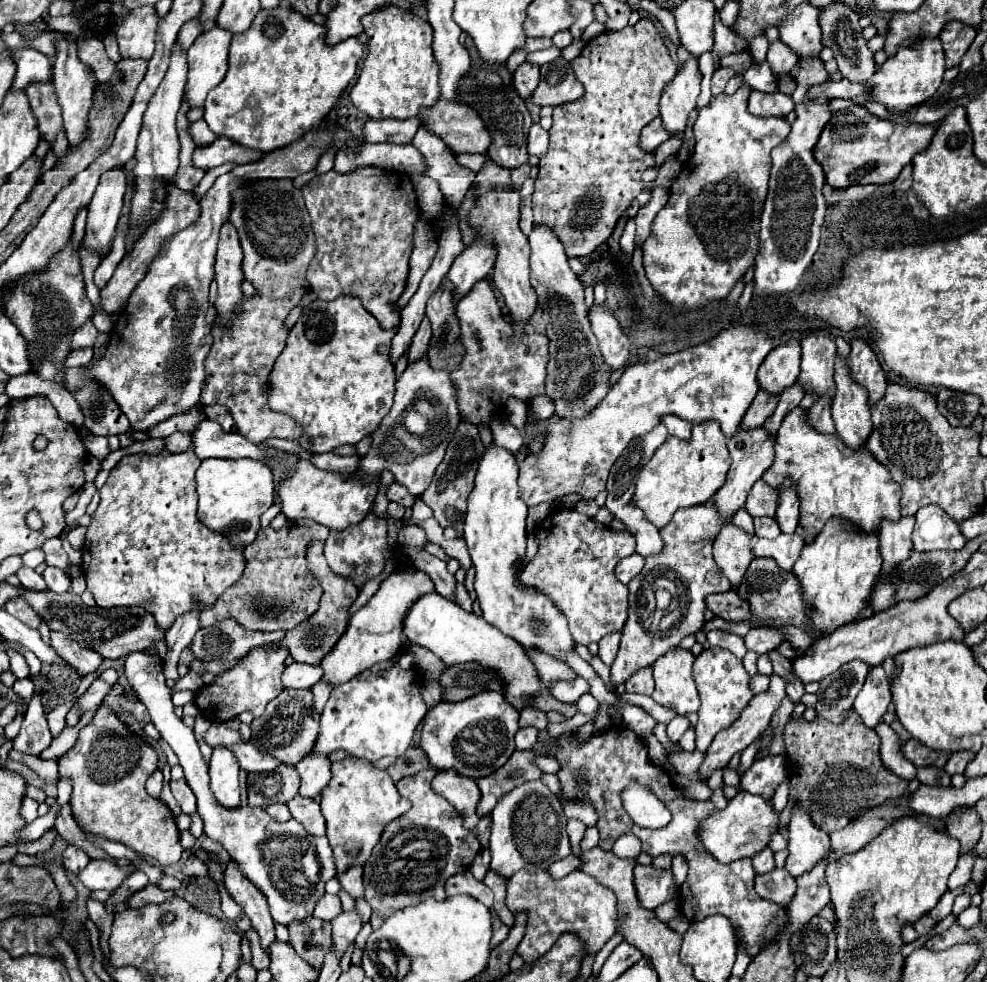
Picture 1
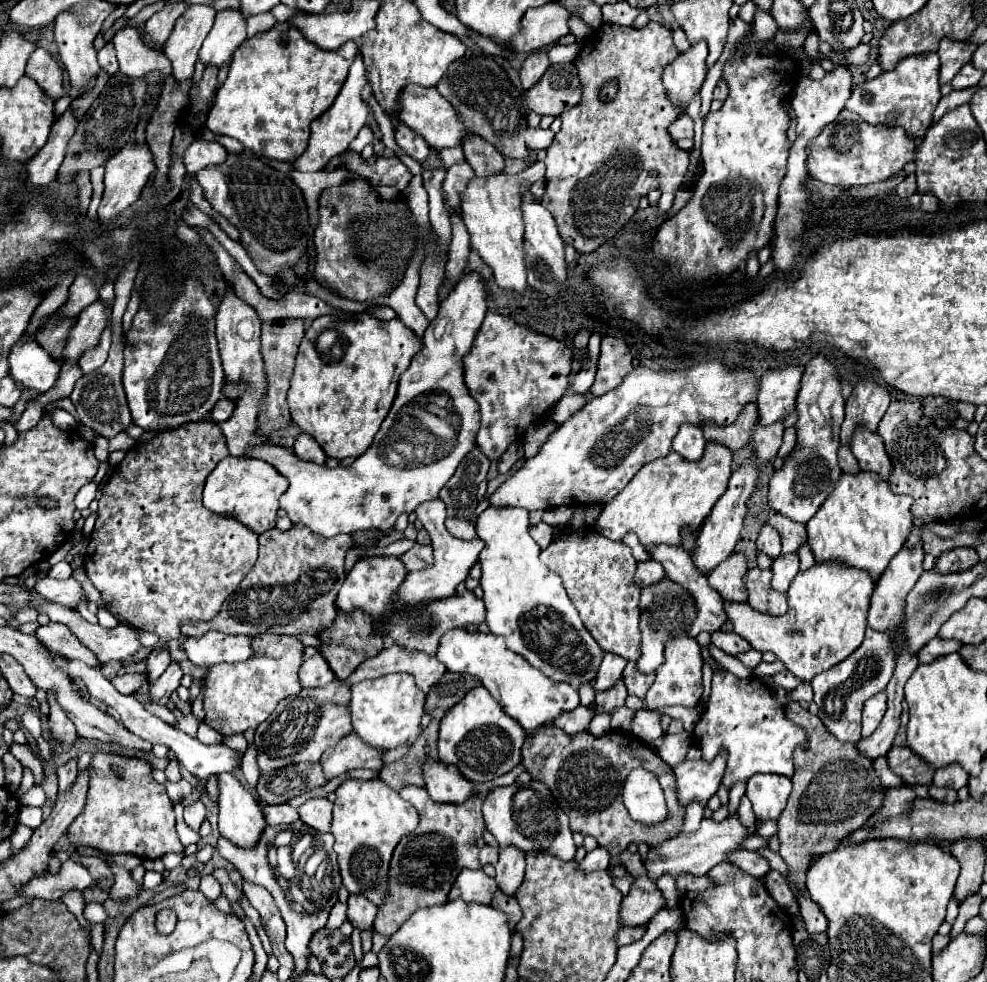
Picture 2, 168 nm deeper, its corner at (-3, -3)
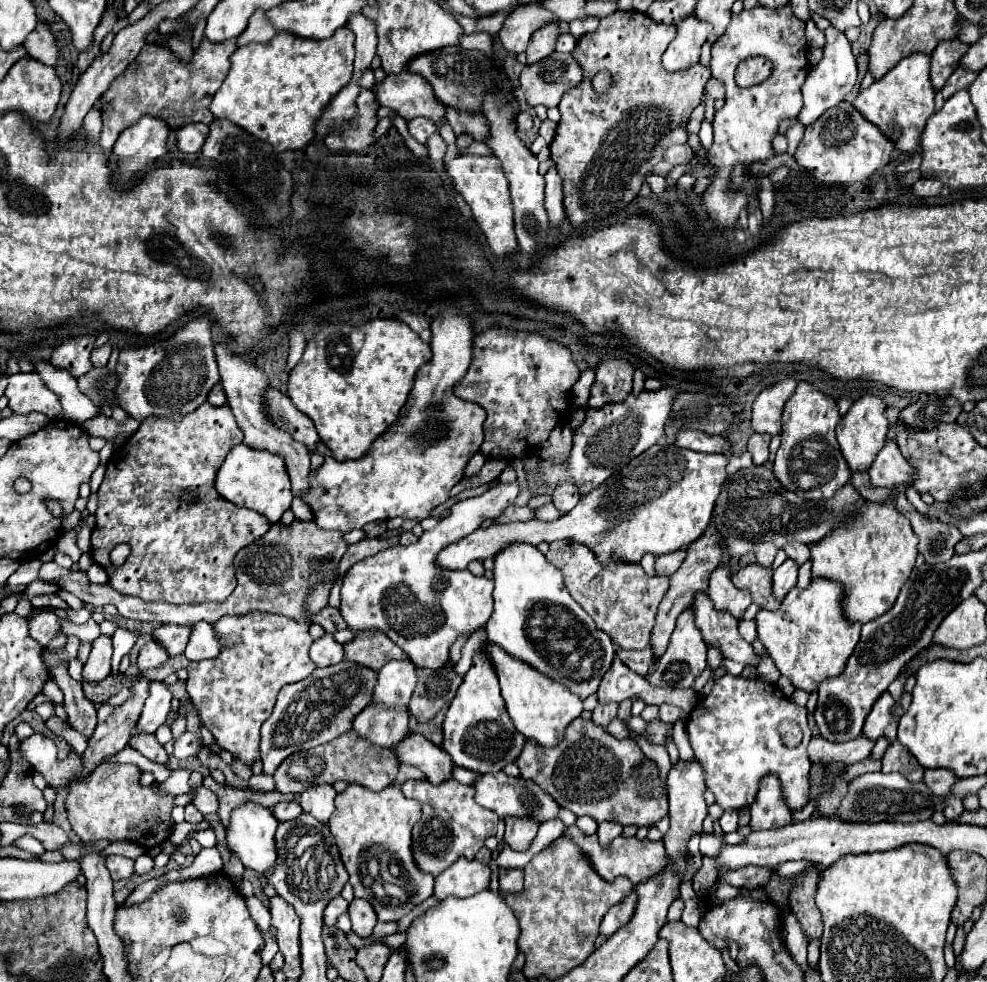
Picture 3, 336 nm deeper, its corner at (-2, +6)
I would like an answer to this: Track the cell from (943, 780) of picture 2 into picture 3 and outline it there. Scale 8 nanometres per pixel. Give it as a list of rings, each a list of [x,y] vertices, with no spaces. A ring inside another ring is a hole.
[[[943,768],[941,770],[925,770],[925,778],[923,778],[927,788],[935,796],[945,796],[951,790],[951,786],[955,784],[955,780],[957,778],[951,772],[945,772]]]

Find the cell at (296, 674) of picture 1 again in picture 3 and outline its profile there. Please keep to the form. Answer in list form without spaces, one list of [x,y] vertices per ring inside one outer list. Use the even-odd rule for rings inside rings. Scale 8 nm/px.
[[[325,634],[323,638],[313,642],[311,660],[317,666],[333,666],[343,660],[343,646],[331,634]]]

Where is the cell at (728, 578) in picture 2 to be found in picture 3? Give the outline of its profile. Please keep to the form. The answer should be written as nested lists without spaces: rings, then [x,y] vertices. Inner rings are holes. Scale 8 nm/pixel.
[[[717,568],[711,574],[709,580],[709,590],[707,590],[715,610],[725,610],[733,614],[737,620],[741,620],[743,612],[751,606],[751,592],[749,590],[739,590],[731,582],[731,572],[727,568]]]

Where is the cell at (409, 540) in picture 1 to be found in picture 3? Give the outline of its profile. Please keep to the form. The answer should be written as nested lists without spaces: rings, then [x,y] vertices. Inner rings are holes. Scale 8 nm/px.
[[[393,536],[391,540],[373,538],[351,544],[339,562],[335,578],[331,582],[319,582],[309,590],[309,596],[305,600],[307,618],[291,620],[267,612],[249,612],[243,616],[223,616],[221,620],[213,622],[213,632],[221,642],[221,652],[213,660],[189,662],[187,694],[191,696],[191,702],[197,706],[201,722],[207,730],[213,732],[217,744],[223,750],[231,752],[237,760],[241,760],[247,766],[253,766],[253,762],[261,758],[259,728],[271,716],[277,692],[285,684],[299,682],[315,670],[315,664],[309,658],[309,646],[313,644],[313,638],[309,634],[311,616],[319,614],[329,604],[329,592],[335,580],[343,578],[349,566],[397,544],[397,536]]]

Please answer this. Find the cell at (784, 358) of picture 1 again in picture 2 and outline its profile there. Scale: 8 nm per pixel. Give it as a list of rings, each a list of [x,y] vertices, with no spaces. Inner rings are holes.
[[[792,365],[786,369],[768,369],[762,375],[758,391],[758,413],[760,425],[770,425],[784,419],[796,407],[796,397],[800,391],[802,365]]]

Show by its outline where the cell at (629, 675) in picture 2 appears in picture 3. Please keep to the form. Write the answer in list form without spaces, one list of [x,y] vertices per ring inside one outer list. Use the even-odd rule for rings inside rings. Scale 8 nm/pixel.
[[[617,650],[619,660],[629,666],[639,676],[649,676],[649,670],[653,668],[653,650]]]

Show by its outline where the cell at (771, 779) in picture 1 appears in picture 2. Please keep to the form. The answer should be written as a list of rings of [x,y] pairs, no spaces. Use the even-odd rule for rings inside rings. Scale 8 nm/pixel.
[[[754,775],[748,779],[746,797],[752,801],[758,821],[778,819],[786,807],[792,783],[782,775]]]

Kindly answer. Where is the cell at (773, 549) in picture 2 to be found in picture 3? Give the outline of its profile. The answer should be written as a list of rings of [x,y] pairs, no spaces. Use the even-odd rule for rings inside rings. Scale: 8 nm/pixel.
[[[761,542],[755,546],[755,556],[757,556],[757,564],[761,564],[763,568],[771,568],[775,554],[777,554],[777,546],[773,542]]]

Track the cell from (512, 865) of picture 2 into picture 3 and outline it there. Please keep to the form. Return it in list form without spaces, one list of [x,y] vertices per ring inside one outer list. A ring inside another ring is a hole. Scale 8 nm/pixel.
[[[507,816],[505,820],[505,842],[519,852],[525,852],[539,830],[539,822],[529,816]]]

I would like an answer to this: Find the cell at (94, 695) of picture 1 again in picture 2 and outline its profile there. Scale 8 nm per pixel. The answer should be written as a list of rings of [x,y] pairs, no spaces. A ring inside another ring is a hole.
[[[132,673],[132,675],[122,675],[122,677],[114,677],[112,679],[112,685],[124,693],[124,695],[130,695],[134,691],[138,691],[142,687],[142,683],[146,681],[146,675],[138,675],[138,673]]]

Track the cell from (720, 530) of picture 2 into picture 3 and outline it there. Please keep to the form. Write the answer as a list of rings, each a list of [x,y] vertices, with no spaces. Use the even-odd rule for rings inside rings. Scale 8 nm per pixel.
[[[709,530],[699,538],[695,540],[689,548],[687,548],[689,556],[685,558],[685,562],[681,564],[681,568],[671,576],[671,586],[667,590],[667,594],[663,596],[661,604],[659,604],[659,612],[657,612],[657,624],[653,626],[651,630],[651,648],[653,648],[653,654],[655,654],[655,660],[661,658],[669,646],[669,638],[675,630],[675,622],[677,622],[677,616],[687,610],[691,604],[693,604],[693,598],[695,594],[699,592],[707,592],[707,586],[709,586],[709,576],[711,572],[717,568],[719,560],[723,558],[723,546],[721,546],[721,536],[713,536],[709,534]]]

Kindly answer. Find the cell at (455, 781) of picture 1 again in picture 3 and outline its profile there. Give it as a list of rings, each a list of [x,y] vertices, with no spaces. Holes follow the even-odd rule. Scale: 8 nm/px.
[[[407,734],[393,750],[399,762],[419,768],[431,784],[441,784],[451,778],[453,762],[449,760],[449,754],[421,734]]]

